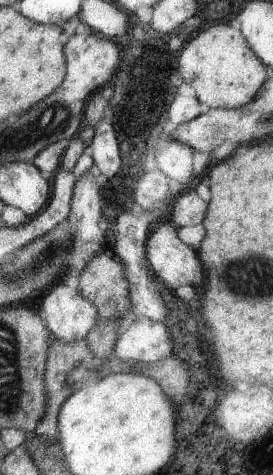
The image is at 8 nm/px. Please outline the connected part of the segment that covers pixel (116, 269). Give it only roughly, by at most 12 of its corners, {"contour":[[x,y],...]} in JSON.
{"contour":[[102,250],[80,273],[77,290],[100,322],[131,310],[126,269]]}

